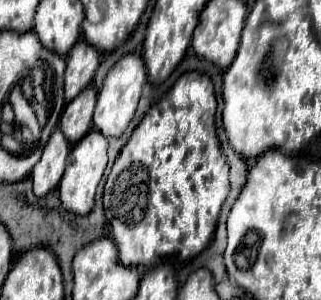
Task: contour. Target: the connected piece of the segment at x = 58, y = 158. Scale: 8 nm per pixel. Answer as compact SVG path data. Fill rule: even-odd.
M56 128L52 132L48 144L44 146L40 162L32 170L34 194L38 198L56 190L56 186L64 174L64 164L66 164L68 152L70 152L70 144L68 144L68 140L64 140L64 134Z

